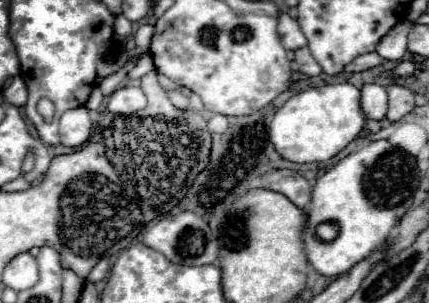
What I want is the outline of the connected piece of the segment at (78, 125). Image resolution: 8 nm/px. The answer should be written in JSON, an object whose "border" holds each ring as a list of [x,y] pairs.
{"border":[[[87,107],[69,109],[59,119],[59,133],[61,143],[67,147],[79,147],[83,145],[91,135],[91,119]]]}

